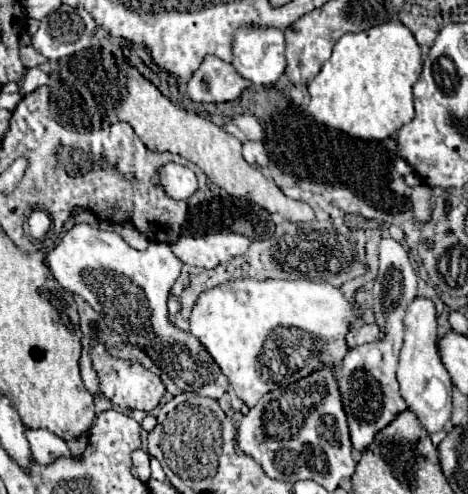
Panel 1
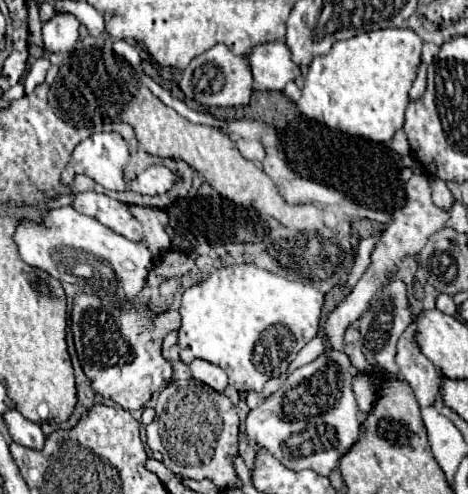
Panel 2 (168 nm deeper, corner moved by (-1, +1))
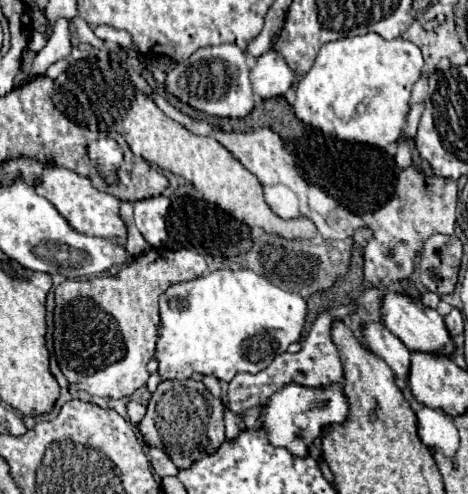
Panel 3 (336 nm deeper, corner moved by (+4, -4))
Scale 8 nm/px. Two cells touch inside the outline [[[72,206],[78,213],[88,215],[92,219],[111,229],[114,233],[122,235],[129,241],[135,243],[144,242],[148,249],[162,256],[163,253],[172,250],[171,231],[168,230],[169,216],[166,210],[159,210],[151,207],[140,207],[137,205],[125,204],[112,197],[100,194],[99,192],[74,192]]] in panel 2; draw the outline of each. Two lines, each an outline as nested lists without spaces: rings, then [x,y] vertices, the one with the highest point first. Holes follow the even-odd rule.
[[[74,192],[72,206],[92,219],[135,243],[144,242],[143,226],[131,215],[128,204],[99,192]]]
[[[130,204],[128,207],[131,215],[143,226],[144,245],[151,252],[162,256],[163,253],[172,250],[172,236],[168,230],[170,226],[166,210]]]

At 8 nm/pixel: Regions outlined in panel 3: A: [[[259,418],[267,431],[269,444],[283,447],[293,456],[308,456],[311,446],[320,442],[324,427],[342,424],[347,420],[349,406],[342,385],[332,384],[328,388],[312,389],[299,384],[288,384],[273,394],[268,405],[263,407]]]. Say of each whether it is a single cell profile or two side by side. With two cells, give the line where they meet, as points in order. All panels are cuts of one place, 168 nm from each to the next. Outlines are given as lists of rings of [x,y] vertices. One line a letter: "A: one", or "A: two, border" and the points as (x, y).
A: one

